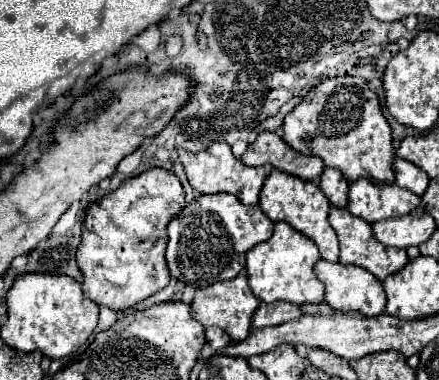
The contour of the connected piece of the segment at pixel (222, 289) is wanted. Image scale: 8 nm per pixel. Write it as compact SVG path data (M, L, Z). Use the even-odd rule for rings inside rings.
M241 271L231 281L207 285L207 289L197 289L195 299L191 303L191 315L193 315L193 319L201 321L205 327L211 327L211 325L221 327L237 343L249 335L251 319L253 319L257 305L259 305L259 299L251 293L251 289L247 285L247 273Z

